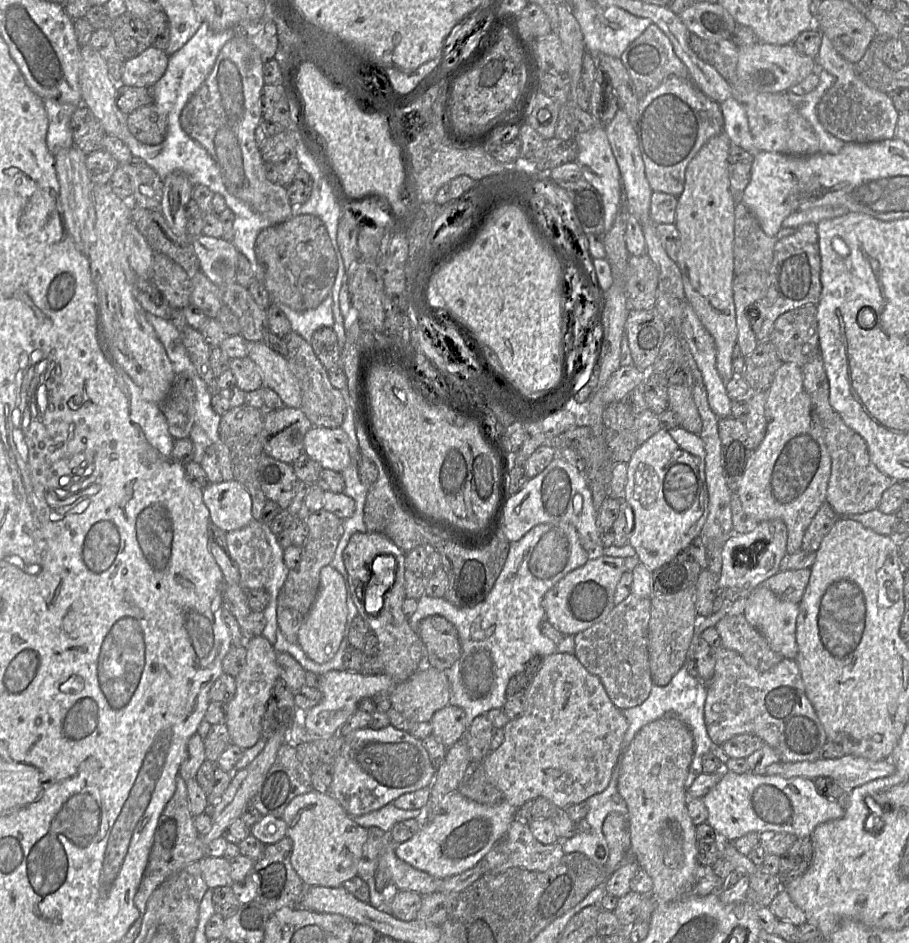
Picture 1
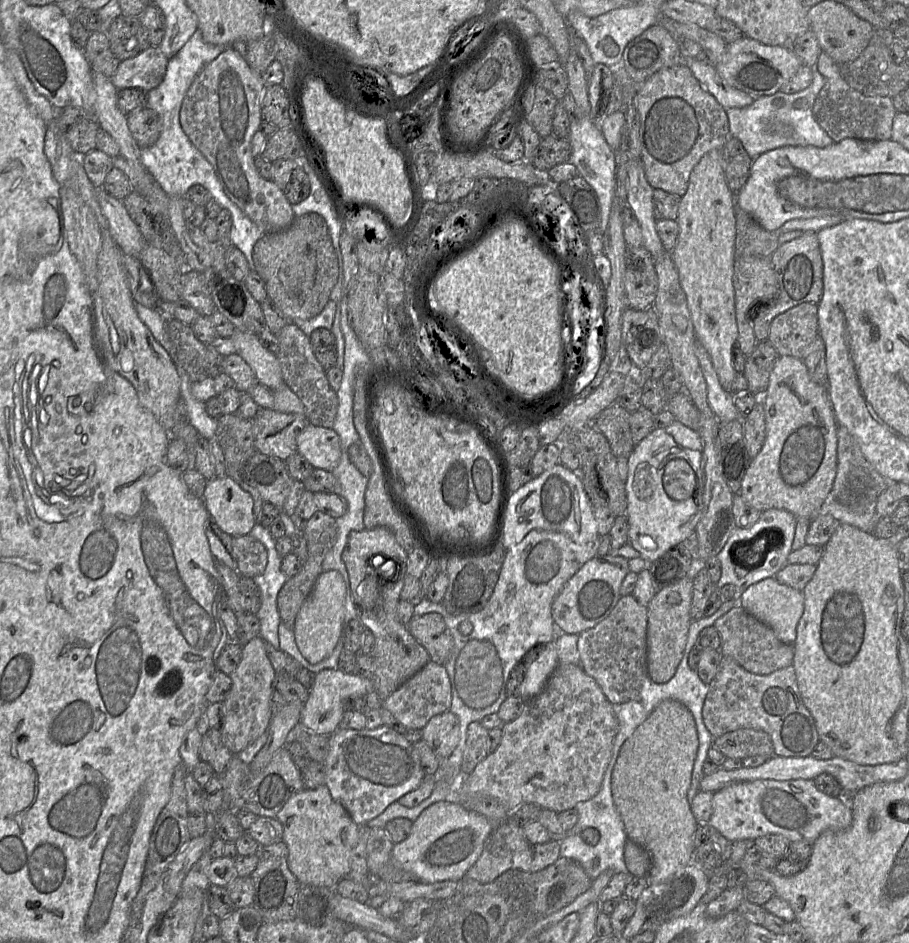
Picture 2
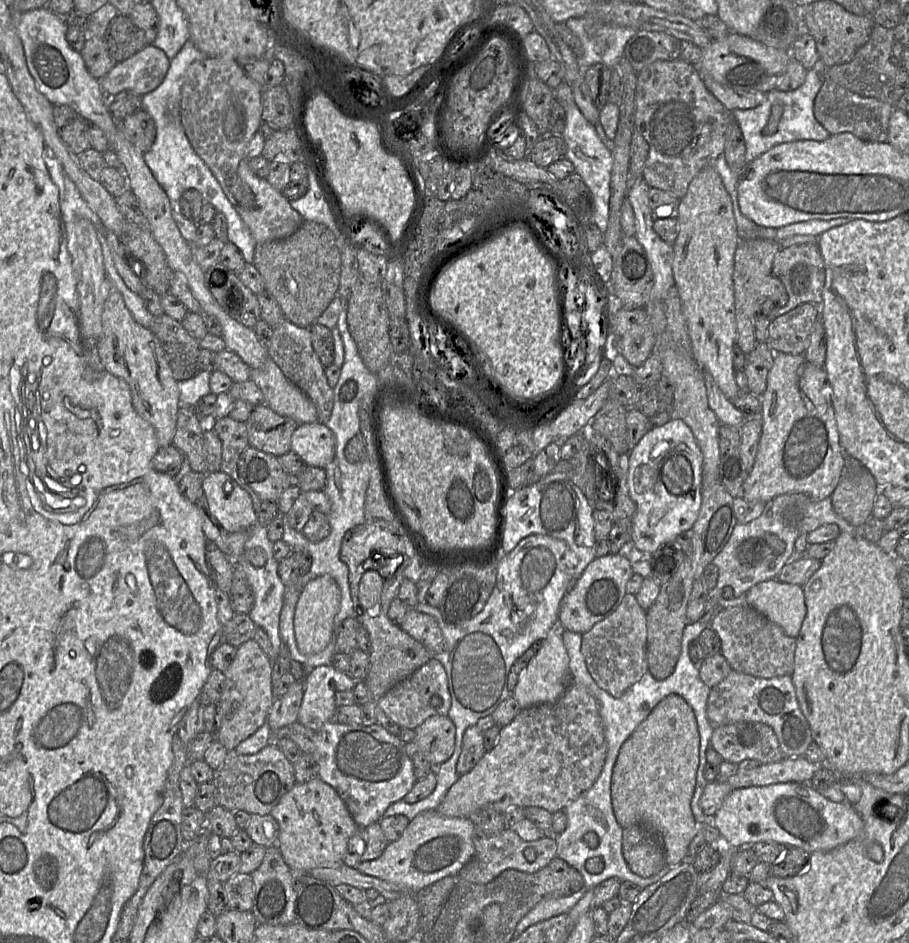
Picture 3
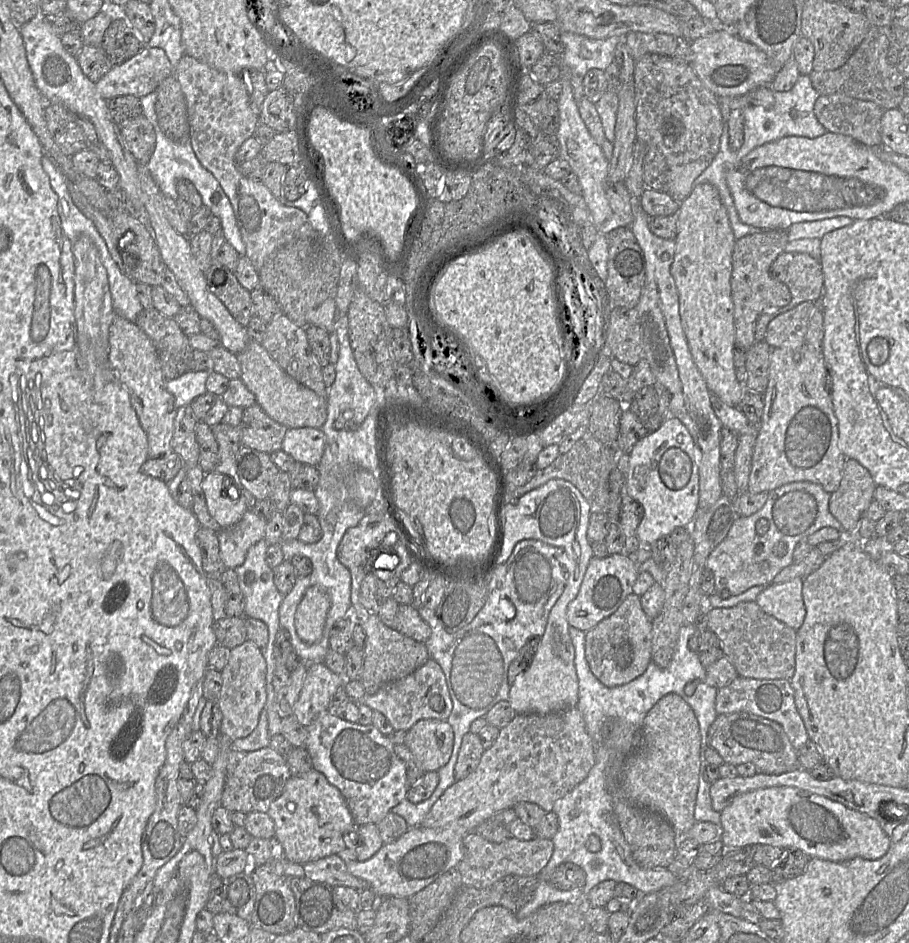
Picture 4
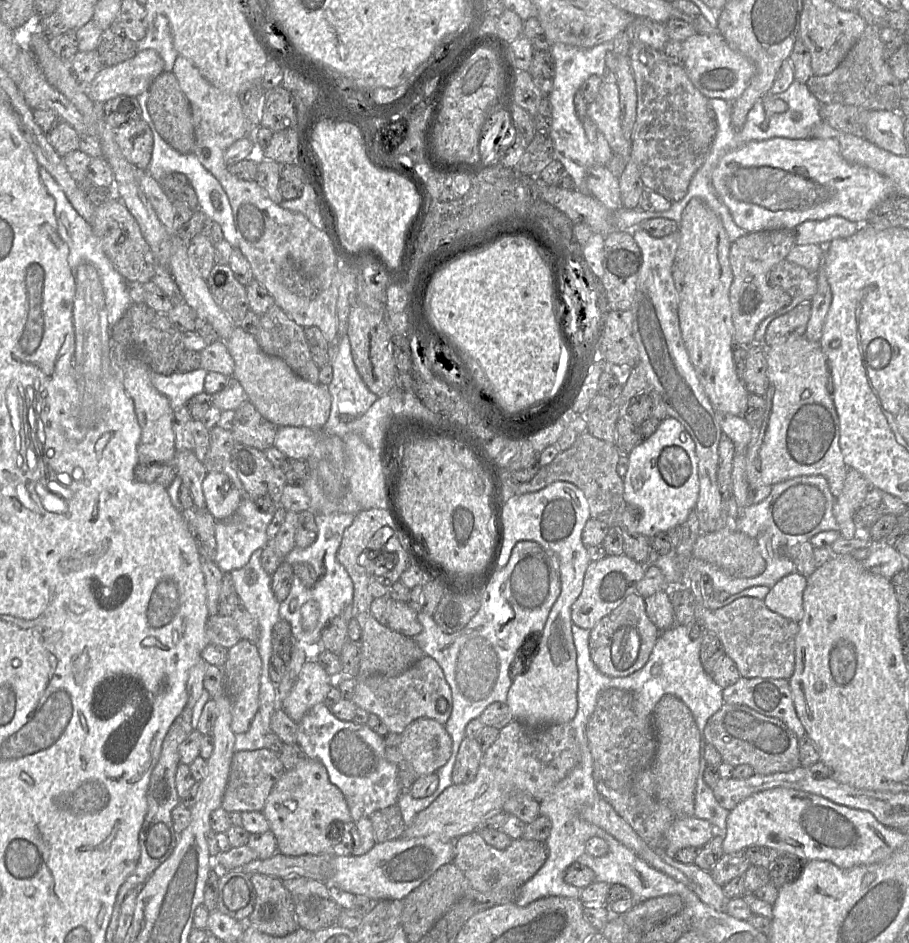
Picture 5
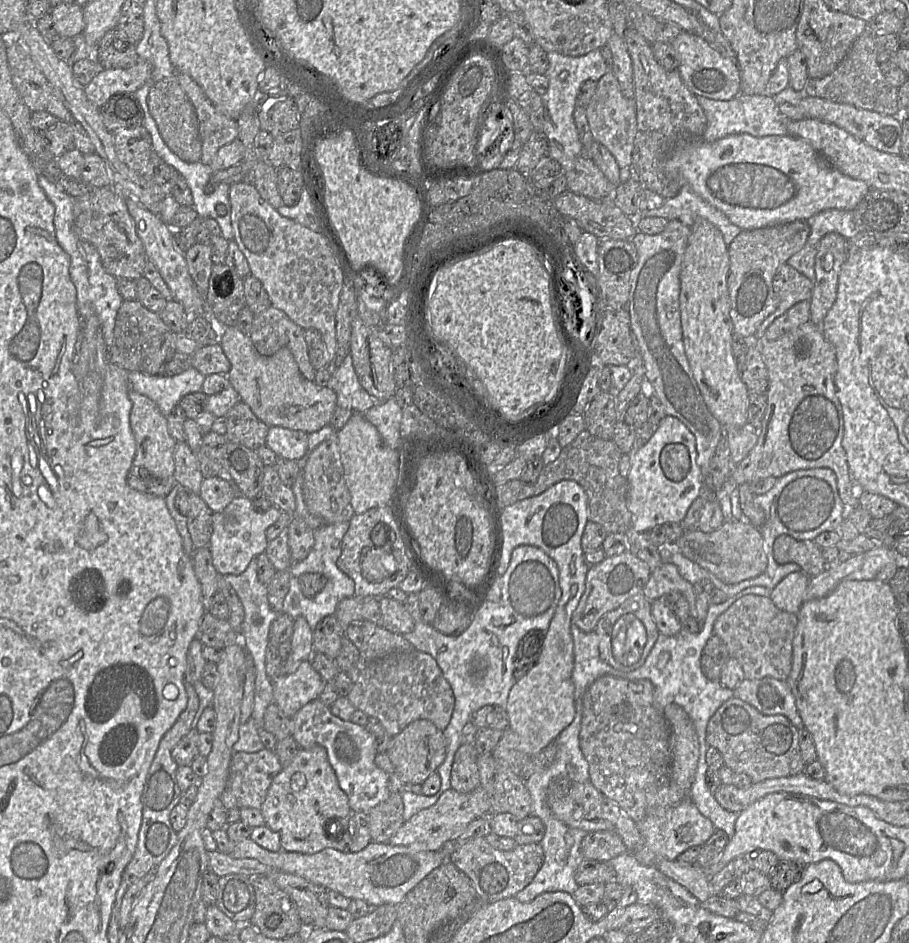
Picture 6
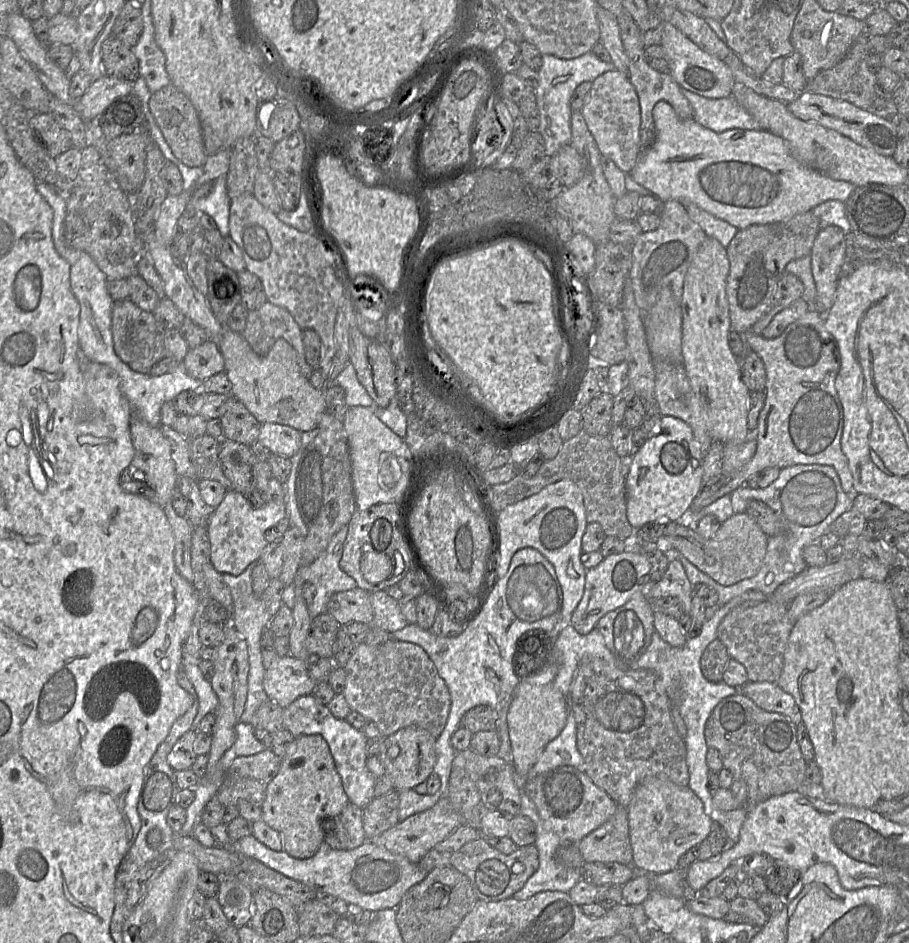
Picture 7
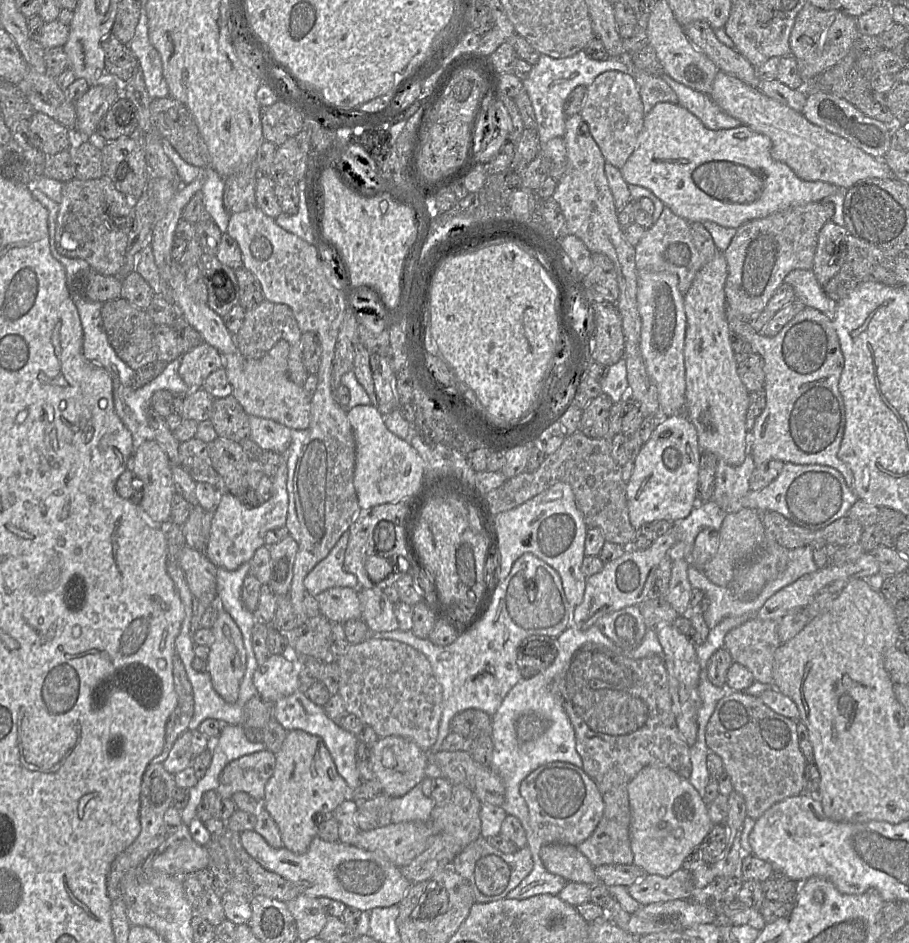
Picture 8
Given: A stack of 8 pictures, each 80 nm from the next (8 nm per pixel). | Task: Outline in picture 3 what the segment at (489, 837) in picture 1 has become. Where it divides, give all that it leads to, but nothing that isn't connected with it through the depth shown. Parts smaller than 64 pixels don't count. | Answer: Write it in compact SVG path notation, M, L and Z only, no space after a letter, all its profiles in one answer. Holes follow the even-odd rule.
M437 810L424 811L410 821L398 840L389 842L379 858L362 861L356 869L416 893L446 876L458 875L474 854L475 832L469 818L446 817Z

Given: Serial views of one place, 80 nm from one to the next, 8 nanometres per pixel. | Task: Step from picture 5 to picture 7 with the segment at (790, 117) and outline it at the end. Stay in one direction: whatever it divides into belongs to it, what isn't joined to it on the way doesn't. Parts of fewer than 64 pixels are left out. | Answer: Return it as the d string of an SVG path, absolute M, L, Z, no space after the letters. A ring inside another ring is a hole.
M682 88L693 109L693 119L703 127L721 133L729 129L761 129L755 119L732 96L706 98ZM683 204L690 219L697 223L708 237L717 239L725 248L728 247L738 228L715 217L695 204Z

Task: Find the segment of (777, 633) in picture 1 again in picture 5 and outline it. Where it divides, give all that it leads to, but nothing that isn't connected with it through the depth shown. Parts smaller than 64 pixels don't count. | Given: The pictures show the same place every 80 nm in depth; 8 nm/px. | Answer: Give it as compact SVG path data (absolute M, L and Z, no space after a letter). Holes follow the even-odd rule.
M797 571L779 580L763 599L773 612L799 623L804 616L803 593L807 578Z

